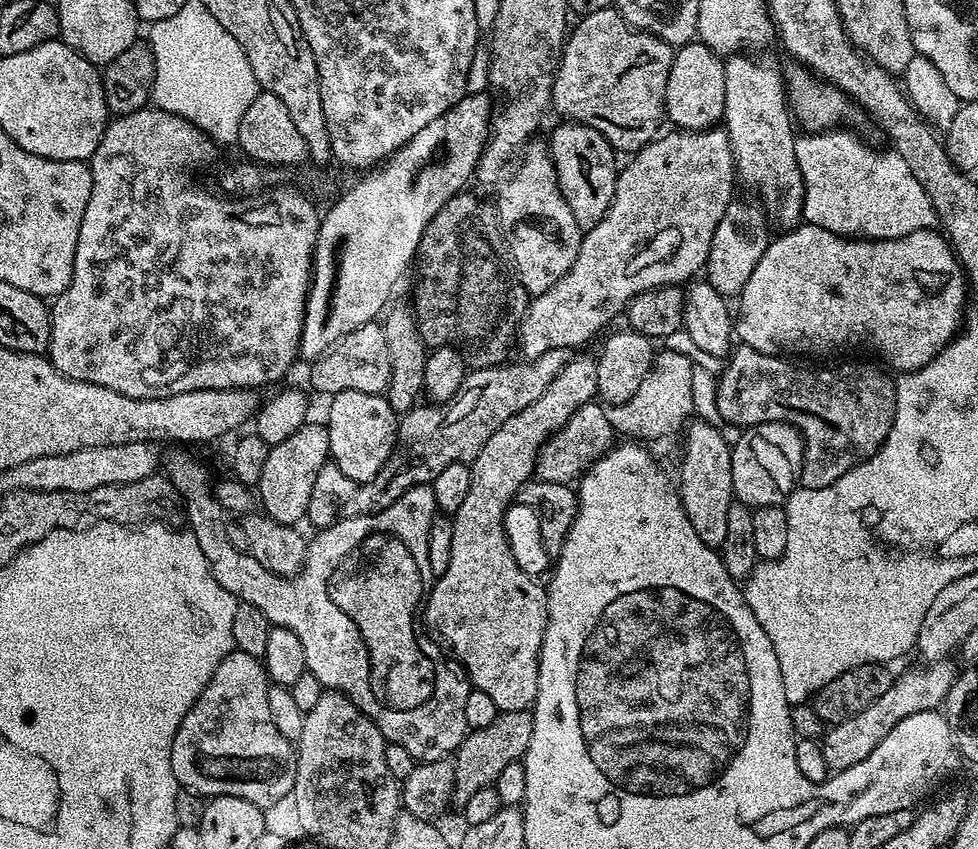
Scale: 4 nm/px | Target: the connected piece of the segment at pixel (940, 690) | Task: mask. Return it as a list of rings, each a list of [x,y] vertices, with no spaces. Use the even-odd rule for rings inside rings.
[[[928,662],[923,666],[925,668],[908,668],[901,676],[897,675],[893,679],[890,690],[882,694],[866,710],[846,718],[841,724],[831,725],[825,731],[822,737],[820,749],[826,758],[826,766],[829,773],[835,774],[842,770],[850,770],[850,766],[858,766],[862,758],[870,758],[874,746],[902,722],[902,718],[910,718],[910,714],[922,714],[931,712],[941,707],[940,703],[948,696],[948,691],[952,688],[952,679],[956,672],[951,668],[948,662]]]

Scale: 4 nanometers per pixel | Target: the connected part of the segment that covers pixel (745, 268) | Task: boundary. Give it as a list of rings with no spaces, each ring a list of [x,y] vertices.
[[[740,198],[733,199],[726,206],[722,222],[718,222],[718,230],[714,230],[714,238],[710,238],[708,263],[706,265],[706,282],[725,298],[735,297],[746,286],[750,274],[754,274],[754,266],[766,254],[770,243],[768,236],[769,221],[759,203],[743,204]]]

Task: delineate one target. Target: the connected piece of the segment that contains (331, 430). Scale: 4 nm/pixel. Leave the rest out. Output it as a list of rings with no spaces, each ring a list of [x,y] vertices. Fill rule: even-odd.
[[[346,390],[335,393],[329,400],[332,401],[328,404],[326,427],[328,430],[328,455],[331,463],[336,464],[338,470],[342,470],[342,474],[346,474],[346,478],[350,478],[357,485],[370,482],[370,478],[374,478],[374,474],[378,474],[378,470],[382,470],[382,466],[388,461],[396,446],[398,414],[392,409],[387,395],[384,394],[375,396],[374,394],[362,394],[362,390]]]

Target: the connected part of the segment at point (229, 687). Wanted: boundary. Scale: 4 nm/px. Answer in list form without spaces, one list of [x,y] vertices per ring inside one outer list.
[[[233,649],[218,664],[199,700],[182,720],[171,744],[171,770],[179,787],[193,789],[201,796],[237,796],[245,798],[263,812],[278,805],[291,795],[297,774],[297,756],[293,741],[279,734],[270,716],[268,689],[270,687],[263,661]]]

